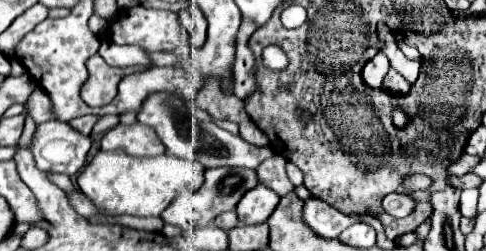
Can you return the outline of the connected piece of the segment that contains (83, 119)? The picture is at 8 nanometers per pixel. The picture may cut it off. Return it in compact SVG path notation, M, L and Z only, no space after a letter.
M79 116L75 120L71 120L71 128L75 128L77 132L81 132L83 136L89 136L93 130L93 124L97 122L97 116Z

